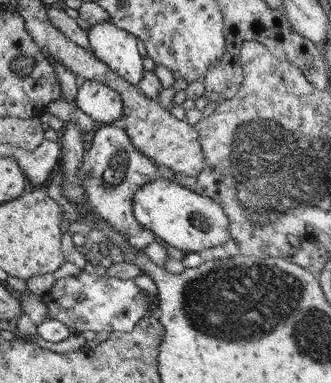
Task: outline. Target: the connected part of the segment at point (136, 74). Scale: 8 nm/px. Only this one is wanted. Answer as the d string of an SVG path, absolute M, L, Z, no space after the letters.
M110 21L93 24L85 33L90 52L112 72L136 86L143 70L135 36Z

